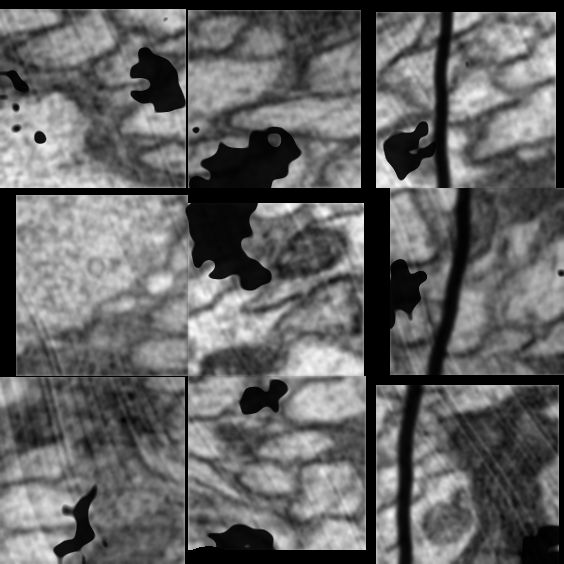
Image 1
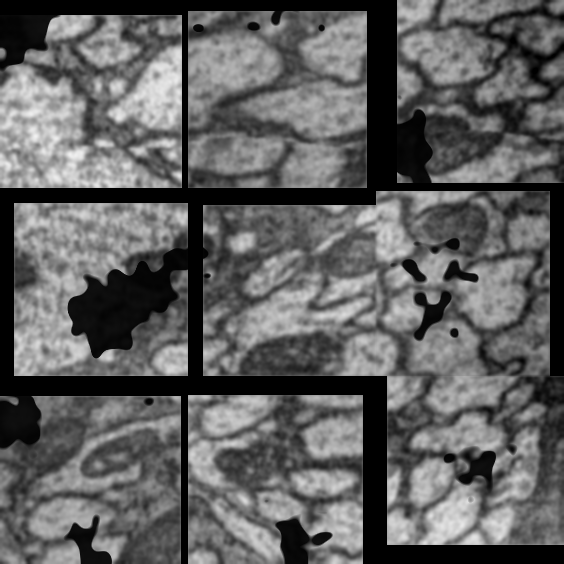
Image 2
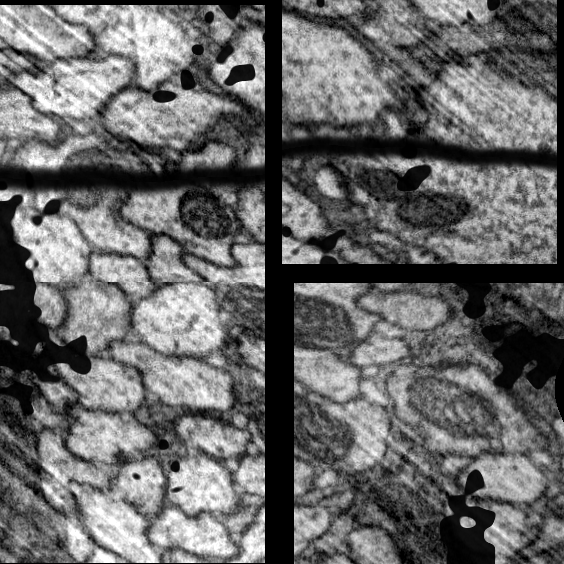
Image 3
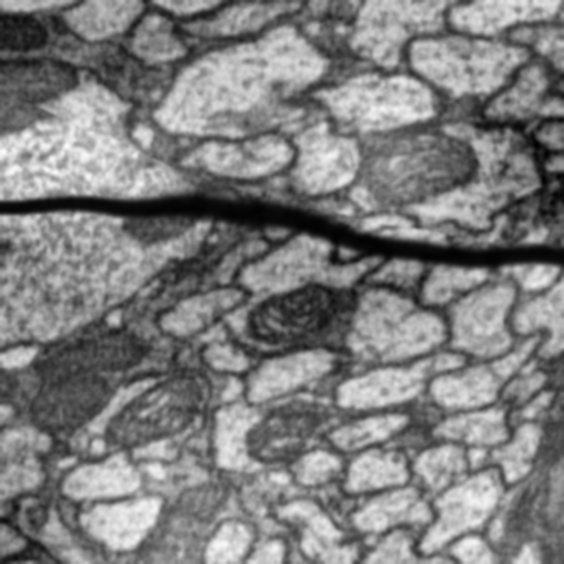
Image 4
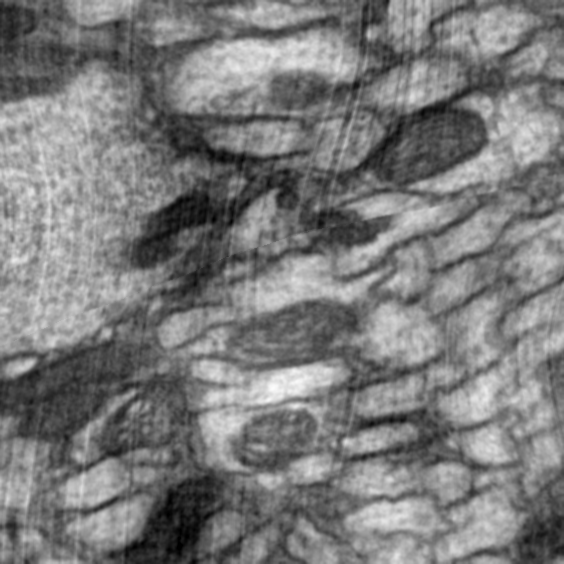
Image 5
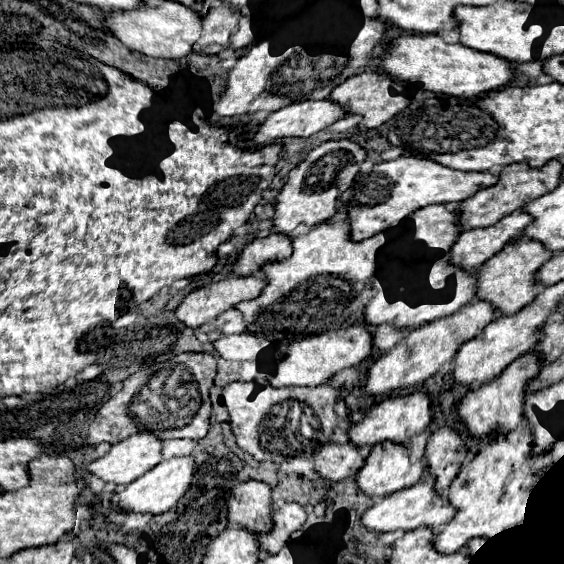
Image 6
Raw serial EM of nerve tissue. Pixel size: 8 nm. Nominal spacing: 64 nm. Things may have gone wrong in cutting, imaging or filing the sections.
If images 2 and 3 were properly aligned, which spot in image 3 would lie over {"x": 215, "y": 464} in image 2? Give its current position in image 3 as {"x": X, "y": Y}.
{"x": 363, "y": 438}

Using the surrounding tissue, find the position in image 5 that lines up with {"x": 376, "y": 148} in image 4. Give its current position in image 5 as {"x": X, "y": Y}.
{"x": 387, "y": 136}

